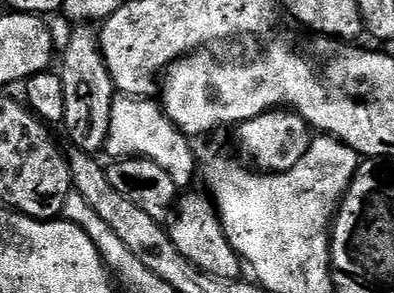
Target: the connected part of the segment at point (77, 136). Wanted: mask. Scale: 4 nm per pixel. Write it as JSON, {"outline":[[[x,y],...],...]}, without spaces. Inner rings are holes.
{"outline":[[[78,24],[73,27],[70,39],[66,42],[66,51],[61,51],[62,83],[64,84],[64,120],[61,125],[70,137],[70,146],[97,155],[105,147],[109,136],[109,121],[112,118],[113,100],[116,97],[114,81],[106,67],[102,55],[99,35],[90,24]]]}

